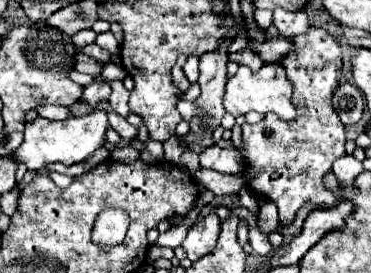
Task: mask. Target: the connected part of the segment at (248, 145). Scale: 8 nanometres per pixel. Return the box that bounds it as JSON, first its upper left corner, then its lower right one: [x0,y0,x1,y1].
[243,28,345,224]

